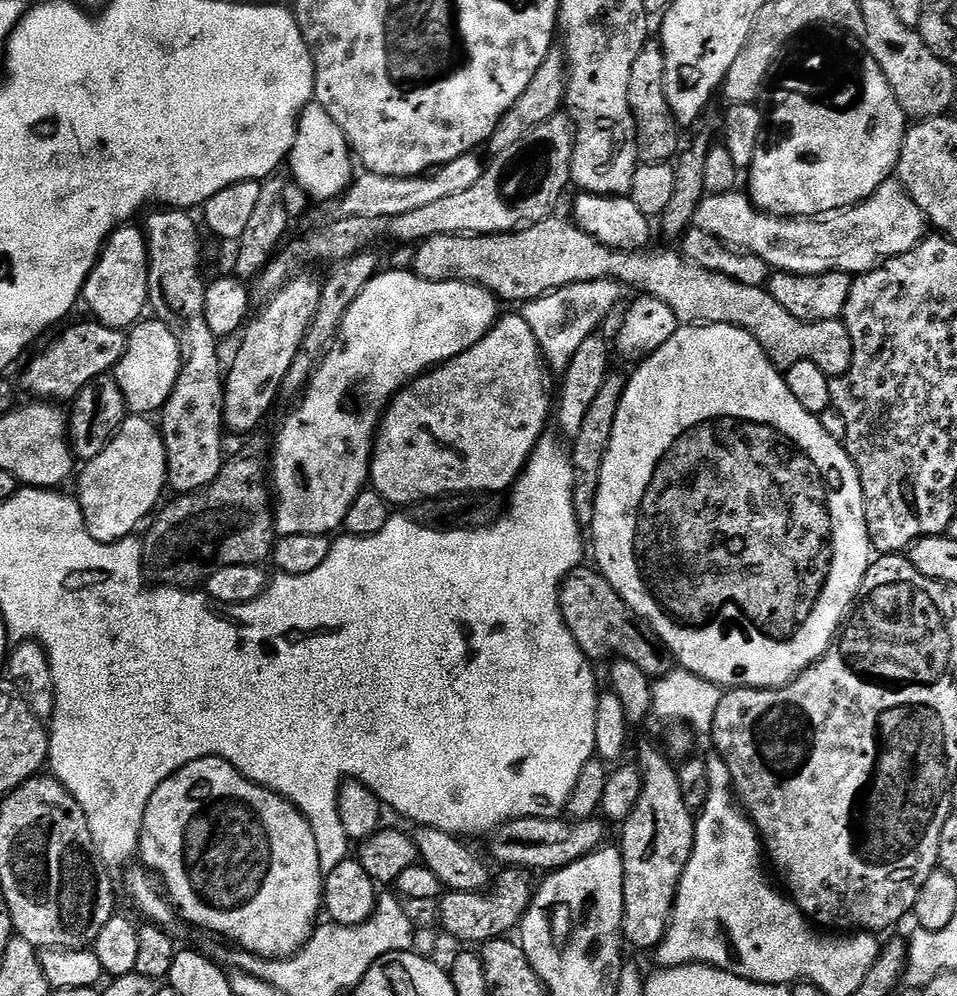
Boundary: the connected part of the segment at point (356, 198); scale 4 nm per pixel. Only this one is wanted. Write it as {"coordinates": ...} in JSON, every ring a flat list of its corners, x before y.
{"coordinates":[[475,151,454,158,454,162,446,162,431,172,420,176,383,176,364,170,347,186,343,195,335,201,337,217,358,216,362,218,380,218,408,214,410,210,418,210,429,202,438,202,450,194,458,194,461,190,470,190,478,178,482,178,485,165,480,164]]}

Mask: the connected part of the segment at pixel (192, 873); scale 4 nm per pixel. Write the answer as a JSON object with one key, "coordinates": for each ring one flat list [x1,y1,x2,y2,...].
{"coordinates":[[207,756,198,762,190,762,186,766,182,766,170,778,166,778,166,782,162,782,158,786,158,790,154,790,154,794,150,798,150,802,146,806,146,814,144,815,144,824,140,827,140,847,138,849,138,856,141,860,143,867,151,870,153,873,158,874,158,879,175,911,181,917,184,916,192,924,197,924,197,929,205,932,213,933,225,941,231,942,233,945,239,946,245,952,253,952,256,956,266,956,269,958,283,958,285,956,293,956,294,953,299,952,303,948,304,943,308,941,313,934,314,929,317,927,318,919,316,915,321,915,322,901,324,899,324,877,326,875,325,869,321,868,318,862,318,842,314,842,314,830,310,830,310,819,301,809,295,808,285,796,279,796,277,792,271,792,268,788,263,788,260,784,254,783,253,780,246,779,243,774,235,768,230,762,226,762,217,756]]}

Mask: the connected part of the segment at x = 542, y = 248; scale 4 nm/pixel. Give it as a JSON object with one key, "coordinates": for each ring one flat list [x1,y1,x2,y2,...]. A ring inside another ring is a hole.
{"coordinates":[[553,214,547,220,540,220,536,224,529,224,519,230,510,232,492,232,488,236,455,236,454,234,438,234,415,245,413,262,410,271,418,278,430,282,446,282,447,280,465,280,468,284,482,286,493,296,504,300,520,300,527,302,537,300,557,288,565,288,571,284,595,282,596,280,615,280,621,286,629,284,637,288,637,293,653,296,660,302,666,302,670,310,674,310,677,321,684,326,702,324,729,324,735,328,746,330,762,346,773,364,781,370,794,366,794,362,814,362,829,376,835,378,846,374,850,370,852,361,852,343,850,330,846,330,843,319,827,320,826,322,802,322,788,313,783,306,778,306,774,298,768,293,767,287,755,288,742,286,734,278,726,278,726,274,718,274,714,270,702,270,702,266,692,264,684,259,679,251,652,252,641,250,638,252,614,252,602,242,590,238,571,219,559,220,559,215]]}

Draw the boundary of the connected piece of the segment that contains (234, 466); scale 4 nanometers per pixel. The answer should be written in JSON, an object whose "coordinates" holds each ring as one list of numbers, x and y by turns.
{"coordinates":[[256,456,229,459,218,478,210,482,210,486,206,486,201,492,177,495,175,499,173,504,165,503,159,509,158,515,151,521,153,524,148,537,143,537,142,540,147,571,151,575,153,572,160,579,157,581,161,585,192,590,203,585,206,577,211,572,217,572,219,568,239,564,263,565,271,557,274,520,270,515,270,492,266,487,265,461,263,464]]}

